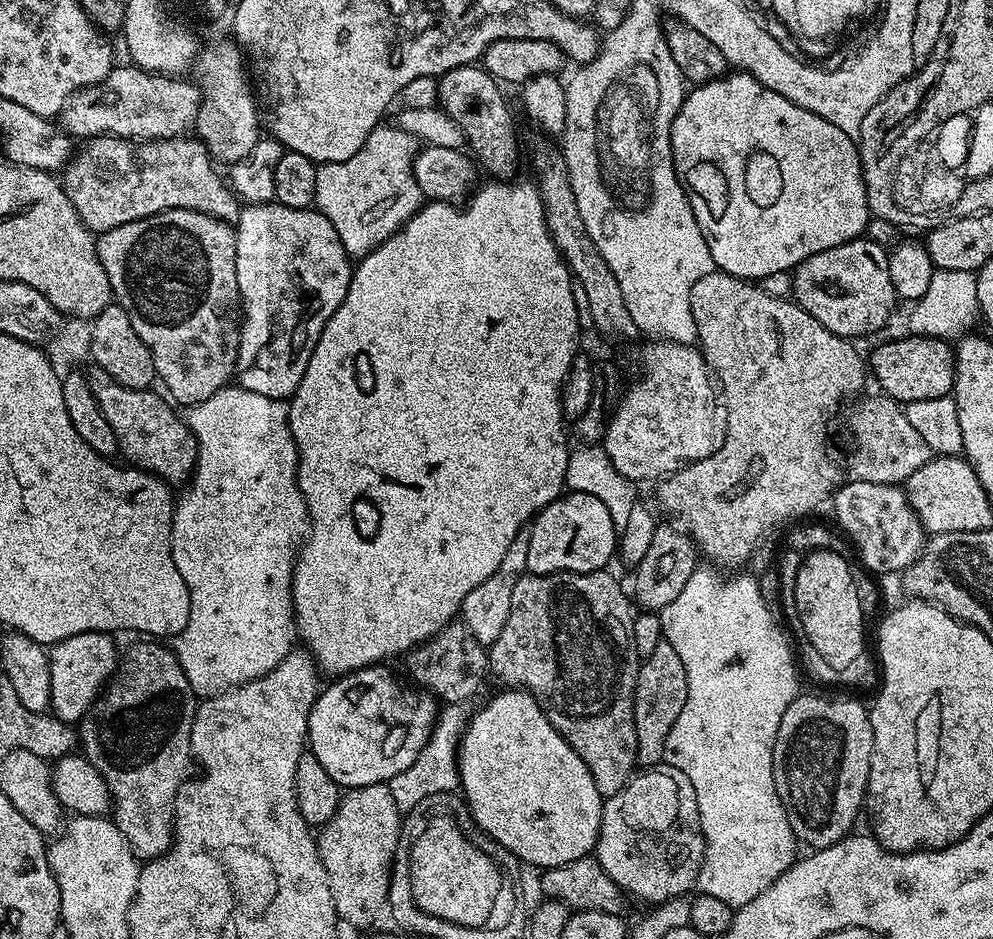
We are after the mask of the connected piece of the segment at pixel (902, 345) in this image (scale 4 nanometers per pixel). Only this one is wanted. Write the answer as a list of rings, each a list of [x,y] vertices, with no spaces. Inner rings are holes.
[[[904,334],[901,340],[888,340],[880,344],[870,356],[870,372],[880,383],[879,391],[883,395],[899,402],[901,405],[910,402],[922,402],[922,398],[942,398],[949,395],[956,385],[956,354],[953,345],[947,340],[937,340],[934,336],[913,336]]]

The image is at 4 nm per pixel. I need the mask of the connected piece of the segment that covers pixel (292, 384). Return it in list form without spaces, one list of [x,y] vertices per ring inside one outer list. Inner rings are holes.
[[[275,202],[267,204],[245,203],[241,207],[240,217],[234,221],[234,227],[236,229],[236,273],[238,274],[238,290],[240,291],[242,305],[240,353],[236,359],[234,376],[238,381],[239,387],[254,390],[254,394],[266,394],[266,398],[287,401],[298,390],[298,382],[302,382],[302,374],[306,374],[306,366],[310,362],[310,354],[314,354],[314,346],[318,342],[326,322],[330,322],[334,310],[338,310],[338,306],[342,306],[342,298],[346,298],[346,290],[352,281],[354,264],[338,238],[338,230],[334,230],[330,218],[323,216],[319,210],[291,208]]]

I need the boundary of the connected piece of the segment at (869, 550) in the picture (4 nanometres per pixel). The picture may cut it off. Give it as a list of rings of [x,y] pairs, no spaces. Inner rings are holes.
[[[855,478],[849,481],[849,484],[841,483],[834,492],[836,520],[841,528],[839,531],[851,541],[855,550],[860,551],[860,560],[869,573],[903,573],[920,557],[926,543],[926,533],[910,506],[907,491],[895,484],[879,484]]]

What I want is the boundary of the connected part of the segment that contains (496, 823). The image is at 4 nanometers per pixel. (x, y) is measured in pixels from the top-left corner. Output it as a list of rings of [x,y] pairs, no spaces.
[[[523,690],[500,691],[504,692],[498,693],[489,704],[482,705],[480,709],[477,707],[473,711],[468,727],[460,740],[458,757],[459,791],[461,793],[464,792],[464,800],[468,803],[468,808],[472,811],[472,816],[476,819],[477,826],[490,839],[497,840],[506,851],[513,852],[518,859],[525,860],[528,864],[533,864],[534,867],[540,868],[539,870],[566,866],[578,858],[589,855],[595,849],[596,839],[600,833],[605,797],[598,794],[598,786],[594,782],[586,762],[582,762],[582,758],[578,758],[578,754],[574,754],[574,750],[566,742],[566,738],[562,738],[562,734],[558,734],[558,730],[554,730],[554,726],[548,721],[546,714],[540,709],[534,697]]]

